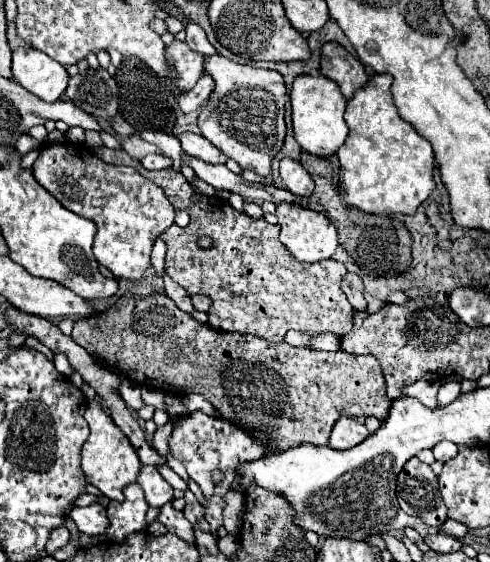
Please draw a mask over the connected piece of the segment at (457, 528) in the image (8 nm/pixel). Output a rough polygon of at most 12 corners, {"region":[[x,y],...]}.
{"region":[[449,518],[442,525],[446,534],[462,539],[468,532],[465,525]]}

